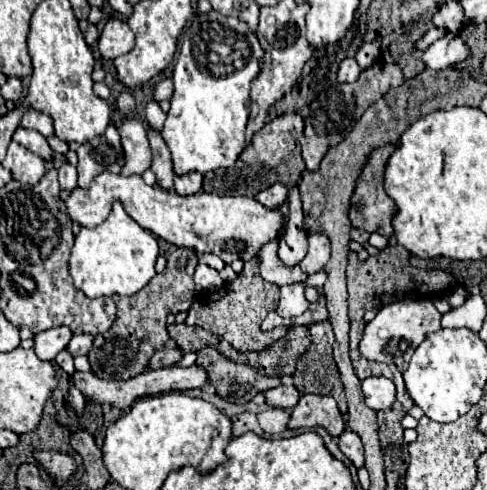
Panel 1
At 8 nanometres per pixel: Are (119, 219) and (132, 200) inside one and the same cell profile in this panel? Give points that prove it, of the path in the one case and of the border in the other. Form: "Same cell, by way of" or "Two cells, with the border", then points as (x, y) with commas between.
Two cells, with the border (82, 226), (96, 227), (96, 225), (100, 225), (109, 217), (115, 204), (120, 202), (124, 206), (126, 213), (140, 227), (151, 231), (157, 238)

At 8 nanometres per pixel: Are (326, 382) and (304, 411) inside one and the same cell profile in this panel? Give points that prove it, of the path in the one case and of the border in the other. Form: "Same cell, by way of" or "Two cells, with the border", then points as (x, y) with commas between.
Two cells, with the border (301, 394), (316, 394), (333, 397), (336, 400), (336, 403), (338, 404), (338, 409), (340, 410), (340, 413), (346, 420)

